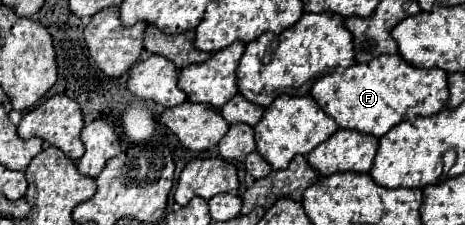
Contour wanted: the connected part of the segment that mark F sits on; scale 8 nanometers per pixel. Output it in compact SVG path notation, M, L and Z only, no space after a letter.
M380 55L368 63L358 63L348 69L336 69L318 79L310 91L316 103L342 129L352 129L382 137L400 121L416 115L434 115L448 103L448 73L440 67L420 69L410 65L402 55Z

